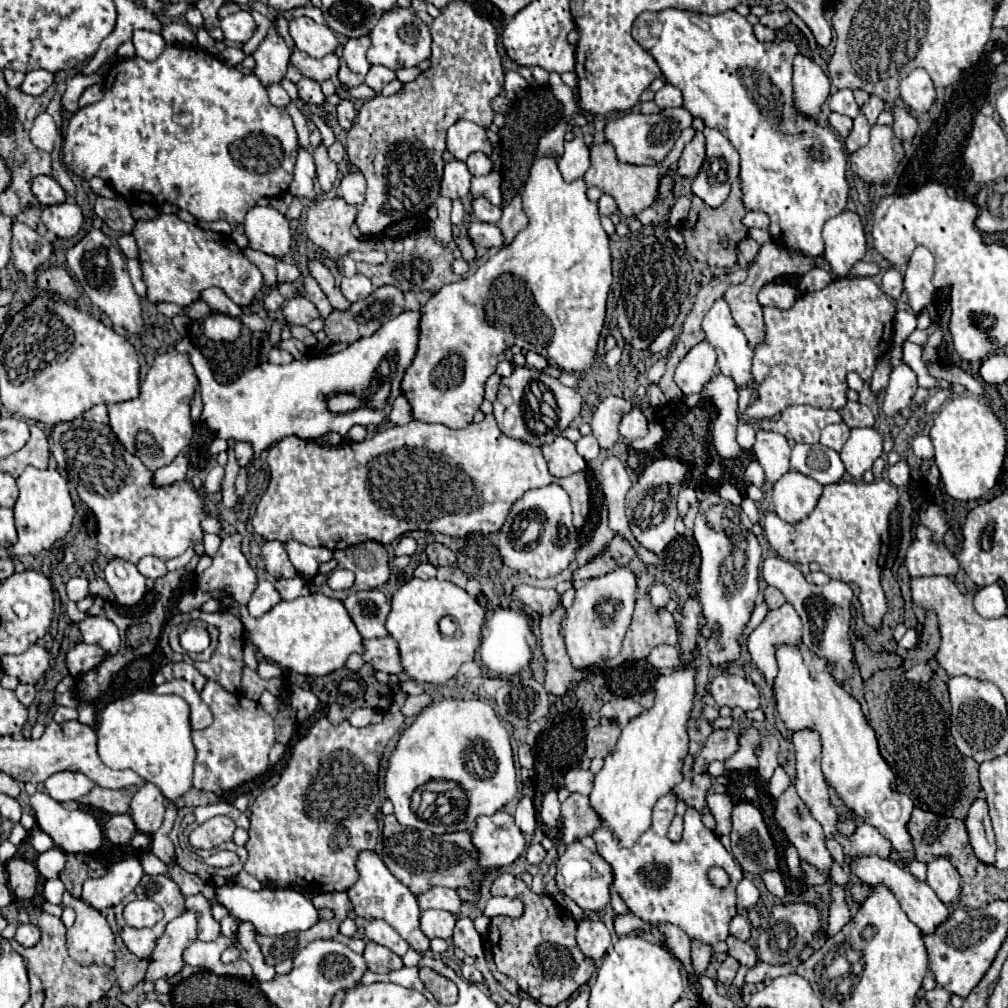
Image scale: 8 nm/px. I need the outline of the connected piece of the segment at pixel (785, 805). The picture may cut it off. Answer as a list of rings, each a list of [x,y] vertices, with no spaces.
[[[794,785],[778,797],[776,805],[776,821],[782,825],[788,841],[796,847],[800,859],[814,865],[820,873],[830,875],[830,867],[834,857],[824,845],[824,833],[820,831],[820,823],[808,815],[808,807],[796,799]]]

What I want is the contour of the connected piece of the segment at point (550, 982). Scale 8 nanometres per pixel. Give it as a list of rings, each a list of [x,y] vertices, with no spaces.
[[[500,873],[492,881],[492,895],[516,897],[524,903],[524,913],[520,917],[498,915],[490,919],[488,937],[492,943],[494,963],[500,973],[514,979],[520,991],[528,993],[532,999],[546,1007],[556,1007],[566,1001],[580,985],[588,983],[596,971],[596,963],[588,959],[576,943],[576,921],[574,917],[556,905],[548,895],[532,893],[526,883],[510,873]]]

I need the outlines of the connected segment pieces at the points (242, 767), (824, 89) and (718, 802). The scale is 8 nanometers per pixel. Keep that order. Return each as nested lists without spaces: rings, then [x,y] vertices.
[[[208,679],[200,691],[202,701],[210,707],[214,721],[202,731],[192,731],[196,763],[194,785],[204,791],[228,791],[234,789],[268,769],[268,753],[276,743],[272,729],[272,715],[264,711],[258,701],[248,699],[244,693],[230,693],[214,679]]]
[[[796,55],[794,59],[792,87],[794,109],[802,117],[816,117],[830,93],[830,81],[824,71],[804,55]]]
[[[708,793],[708,807],[710,807],[710,813],[714,815],[716,819],[716,833],[718,835],[728,835],[730,829],[732,829],[732,809],[734,809],[734,803],[732,799],[724,793]]]

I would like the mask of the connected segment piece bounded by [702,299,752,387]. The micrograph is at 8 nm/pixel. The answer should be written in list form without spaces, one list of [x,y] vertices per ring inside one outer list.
[[[718,299],[704,315],[702,329],[708,343],[718,353],[720,371],[724,375],[732,375],[738,387],[744,383],[752,385],[752,347],[740,327],[736,327],[724,299]]]

